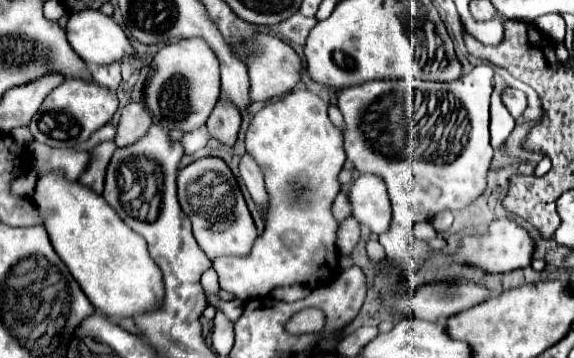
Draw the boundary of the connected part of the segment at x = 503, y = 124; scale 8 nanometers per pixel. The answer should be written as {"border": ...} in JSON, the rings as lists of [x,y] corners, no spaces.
{"border":[[[495,74],[495,90],[491,96],[490,105],[490,143],[494,150],[498,149],[511,134],[511,130],[515,128],[515,118],[509,114],[509,110],[505,110],[505,104],[501,102],[501,92],[507,90],[509,84]]]}

